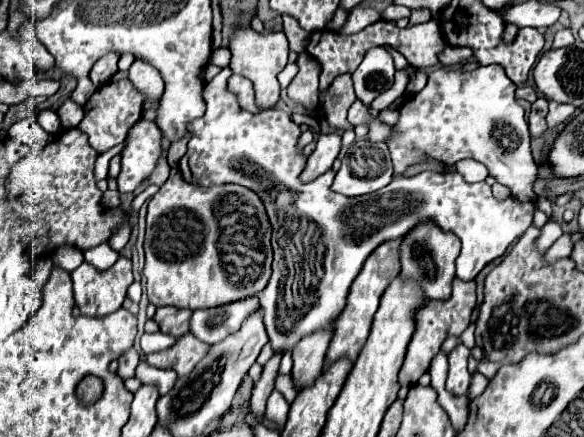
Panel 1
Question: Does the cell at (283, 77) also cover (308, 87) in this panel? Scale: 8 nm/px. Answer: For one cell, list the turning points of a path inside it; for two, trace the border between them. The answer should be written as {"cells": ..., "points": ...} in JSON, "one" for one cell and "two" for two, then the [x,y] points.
{"cells":"two","points":[[287,89],[290,82],[298,74],[299,66],[297,63]]}

